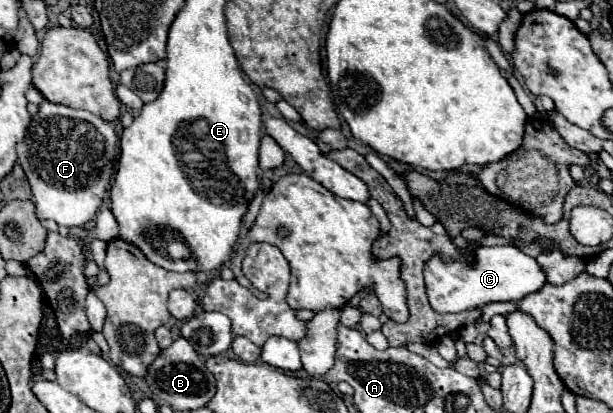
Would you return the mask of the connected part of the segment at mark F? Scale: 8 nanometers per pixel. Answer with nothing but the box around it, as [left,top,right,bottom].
[16,101,116,227]

